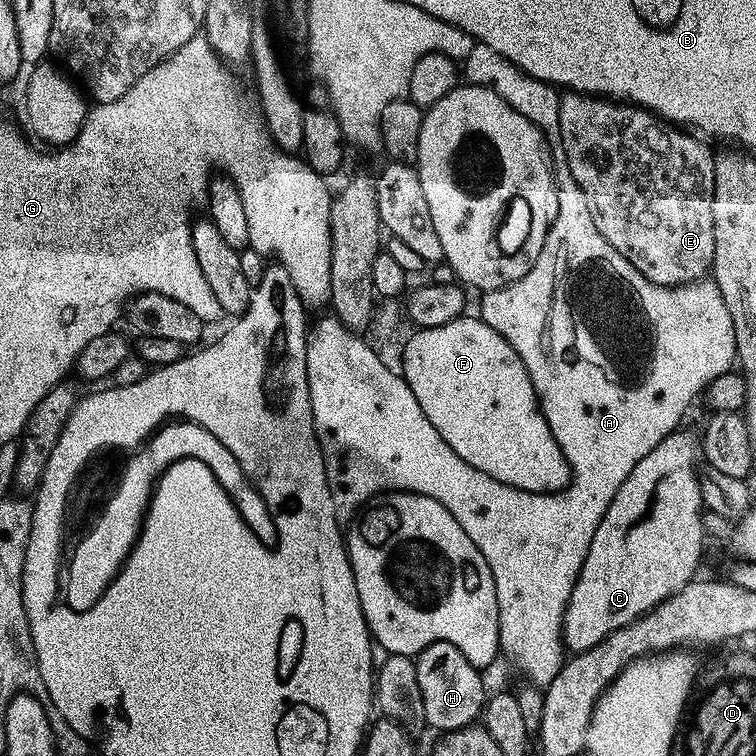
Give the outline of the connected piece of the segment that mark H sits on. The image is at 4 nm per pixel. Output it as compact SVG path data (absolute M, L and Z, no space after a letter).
M445 640L434 642L420 651L415 662L418 686L422 690L423 723L437 728L440 734L447 734L475 725L481 719L486 699L484 680L480 677L483 675L481 669L473 666L470 658L466 658L466 654L458 650L458 646Z

